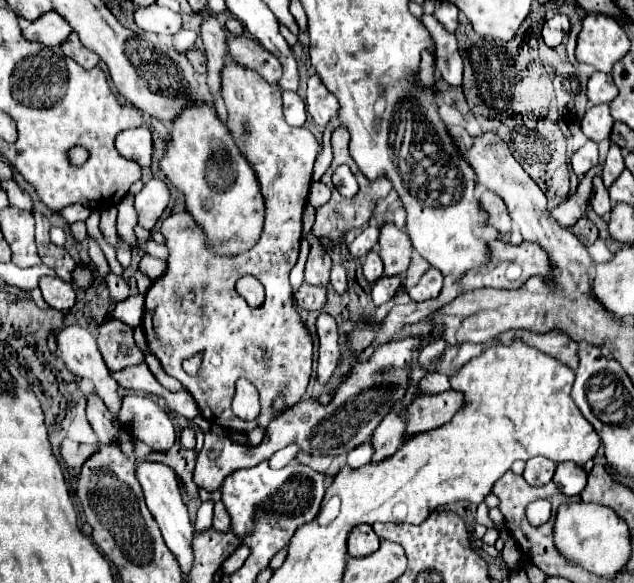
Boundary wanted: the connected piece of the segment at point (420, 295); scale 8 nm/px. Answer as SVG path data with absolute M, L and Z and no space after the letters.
M431 267L431 269L419 279L419 283L417 283L415 287L409 287L409 289L407 289L407 293L409 293L409 297L411 297L413 301L425 301L425 299L437 297L439 291L441 291L441 287L443 287L443 275L441 275L441 271L437 271L437 269Z

